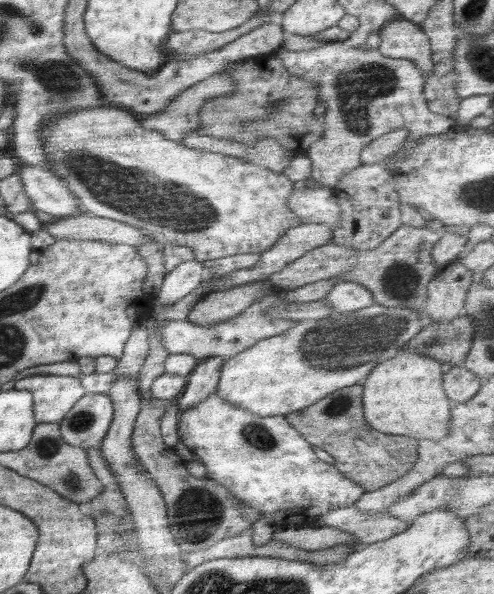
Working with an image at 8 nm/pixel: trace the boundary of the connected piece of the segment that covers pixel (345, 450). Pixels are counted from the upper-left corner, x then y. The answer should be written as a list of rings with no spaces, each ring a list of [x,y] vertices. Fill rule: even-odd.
[[[362,383],[337,389],[285,418],[311,446],[327,451],[334,459],[333,465],[345,477],[370,492],[401,479],[417,463],[419,442],[409,437],[384,435],[371,428],[363,417],[362,393]]]

